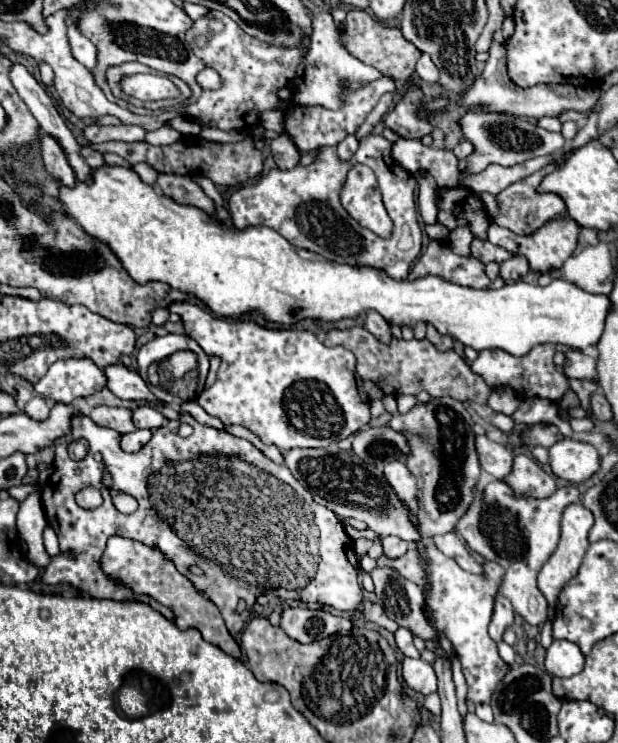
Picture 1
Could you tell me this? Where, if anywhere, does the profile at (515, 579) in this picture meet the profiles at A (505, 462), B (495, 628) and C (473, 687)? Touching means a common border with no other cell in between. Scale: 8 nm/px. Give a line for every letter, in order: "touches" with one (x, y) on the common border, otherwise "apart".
A: touches (497, 480)
B: touches (509, 600)
C: touches (498, 565)

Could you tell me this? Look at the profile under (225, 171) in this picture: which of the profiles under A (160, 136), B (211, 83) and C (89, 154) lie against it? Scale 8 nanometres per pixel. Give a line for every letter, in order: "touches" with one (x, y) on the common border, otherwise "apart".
A: touches (162, 145)
B: apart
C: touches (97, 150)

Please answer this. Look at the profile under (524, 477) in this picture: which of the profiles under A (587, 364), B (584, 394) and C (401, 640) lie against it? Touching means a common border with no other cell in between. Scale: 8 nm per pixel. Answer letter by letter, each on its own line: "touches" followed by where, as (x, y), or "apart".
A: apart
B: apart
C: apart

